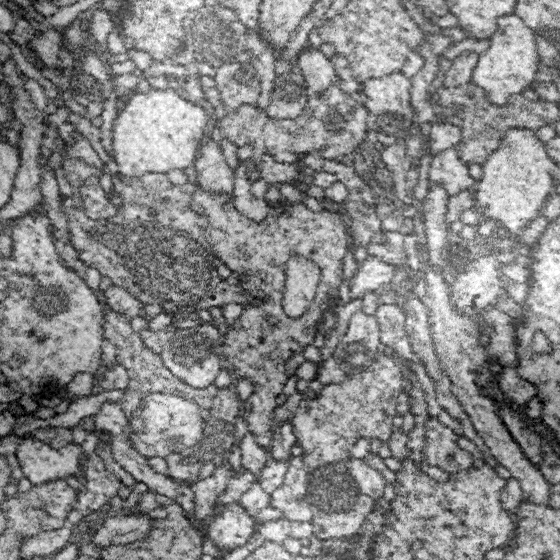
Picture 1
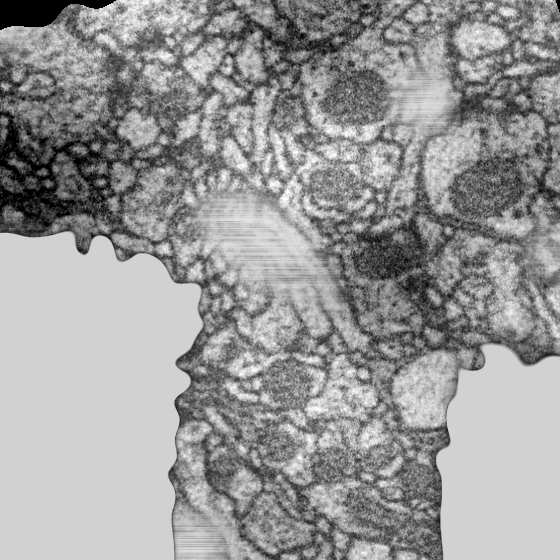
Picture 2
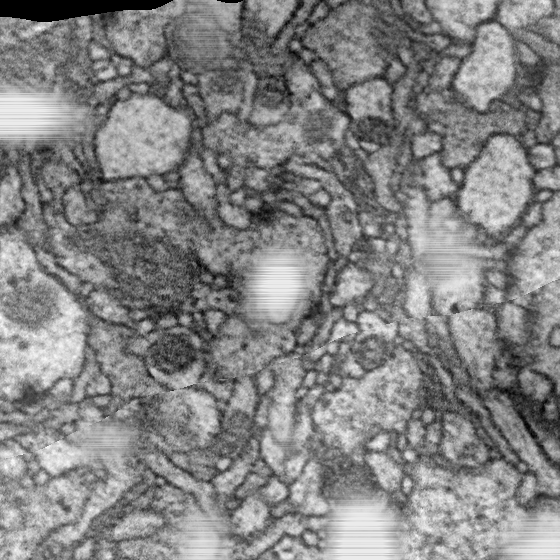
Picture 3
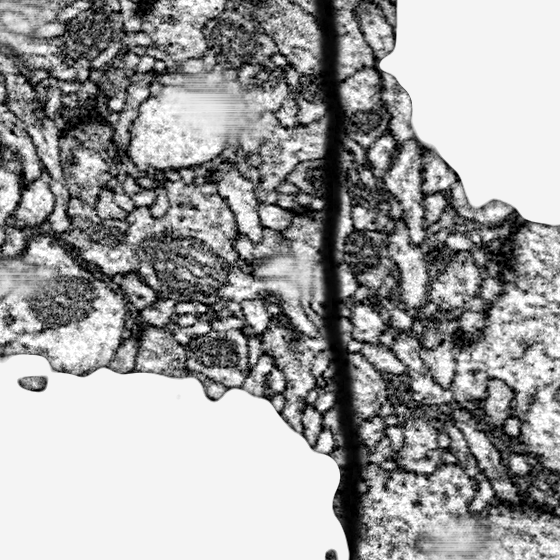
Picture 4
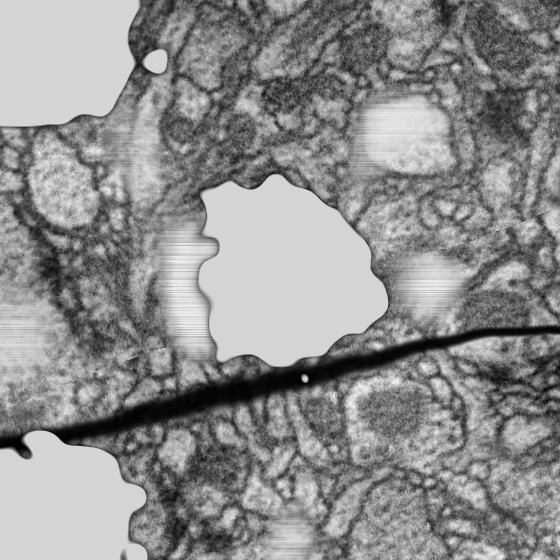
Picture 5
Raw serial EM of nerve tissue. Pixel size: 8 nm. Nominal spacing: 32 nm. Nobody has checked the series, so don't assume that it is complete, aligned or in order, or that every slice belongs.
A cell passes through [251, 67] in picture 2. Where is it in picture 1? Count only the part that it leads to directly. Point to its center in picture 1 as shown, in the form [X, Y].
[233, 528]

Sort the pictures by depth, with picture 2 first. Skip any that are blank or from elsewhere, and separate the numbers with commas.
2, 5, 4, 3, 1

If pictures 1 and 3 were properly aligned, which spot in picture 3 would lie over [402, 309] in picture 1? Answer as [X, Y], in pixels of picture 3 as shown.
[384, 315]

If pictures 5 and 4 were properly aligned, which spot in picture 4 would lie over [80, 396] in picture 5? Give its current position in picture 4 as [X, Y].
[450, 367]

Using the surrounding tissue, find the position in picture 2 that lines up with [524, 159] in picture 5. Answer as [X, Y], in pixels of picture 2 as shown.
[540, 330]

